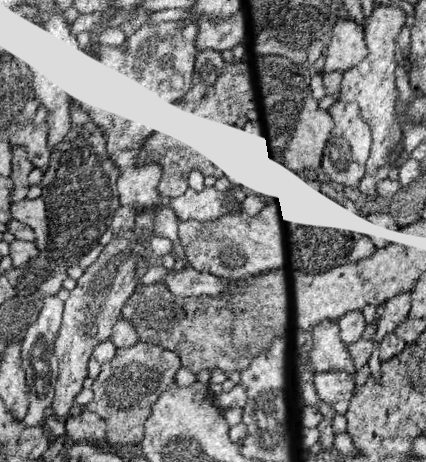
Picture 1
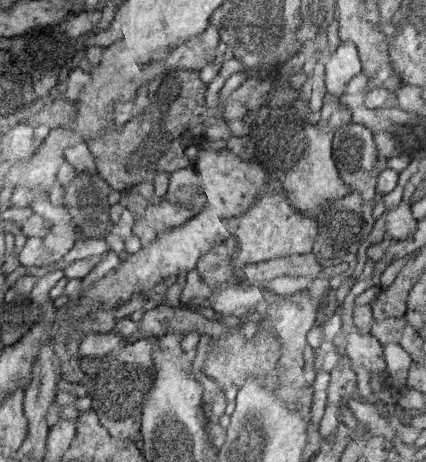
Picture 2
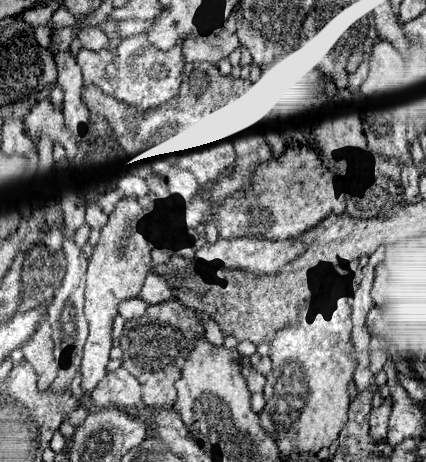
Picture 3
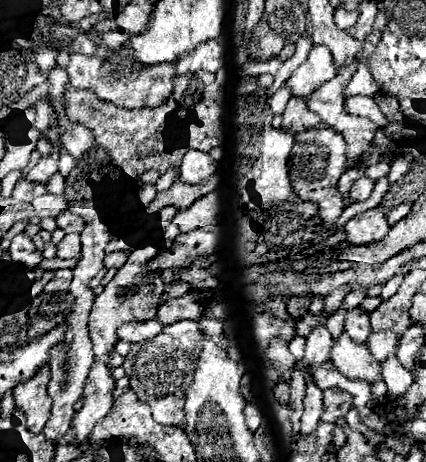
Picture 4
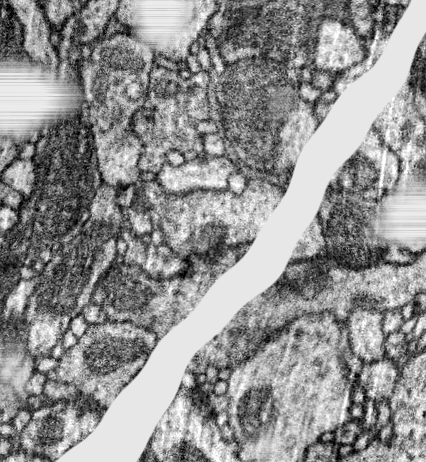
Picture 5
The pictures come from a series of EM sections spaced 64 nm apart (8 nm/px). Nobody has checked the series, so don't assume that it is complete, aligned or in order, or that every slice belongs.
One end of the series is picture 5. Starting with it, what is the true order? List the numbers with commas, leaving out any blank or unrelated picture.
5, 1, 3, 4, 2

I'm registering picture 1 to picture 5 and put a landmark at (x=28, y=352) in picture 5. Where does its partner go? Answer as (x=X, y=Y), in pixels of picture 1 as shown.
(x=55, y=387)

